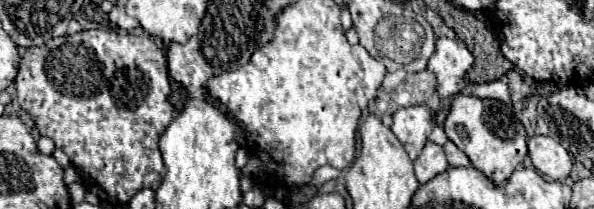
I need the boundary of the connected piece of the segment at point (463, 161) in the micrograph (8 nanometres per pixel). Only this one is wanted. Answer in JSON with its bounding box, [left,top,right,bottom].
[444,140,472,168]

